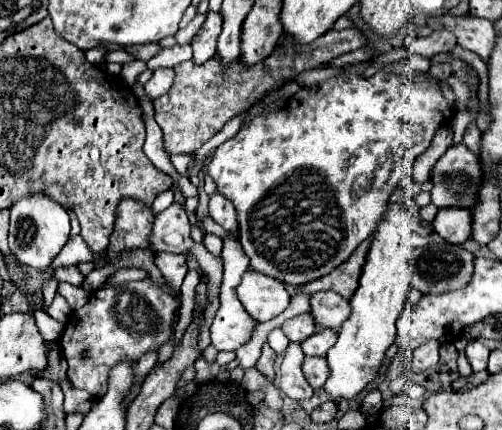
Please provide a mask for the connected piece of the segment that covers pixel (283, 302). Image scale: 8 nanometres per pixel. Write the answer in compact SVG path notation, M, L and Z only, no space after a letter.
M252 270L242 274L240 284L236 286L236 294L248 314L252 314L252 318L258 322L276 318L288 308L290 302L290 294L280 280L266 274L256 274Z

